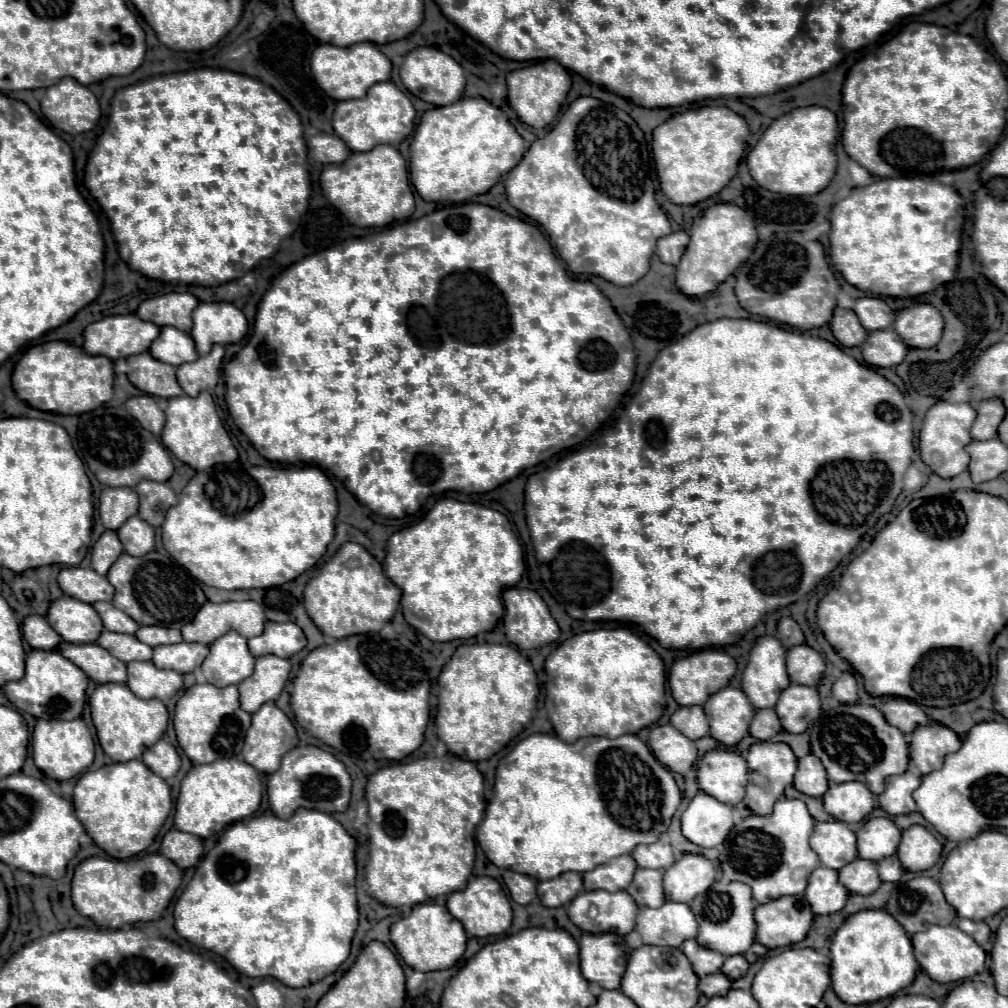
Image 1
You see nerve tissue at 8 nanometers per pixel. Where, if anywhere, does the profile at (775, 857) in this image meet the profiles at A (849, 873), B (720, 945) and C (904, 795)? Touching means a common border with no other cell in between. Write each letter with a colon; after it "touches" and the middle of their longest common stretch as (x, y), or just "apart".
A: apart
B: touches (743, 883)
C: apart

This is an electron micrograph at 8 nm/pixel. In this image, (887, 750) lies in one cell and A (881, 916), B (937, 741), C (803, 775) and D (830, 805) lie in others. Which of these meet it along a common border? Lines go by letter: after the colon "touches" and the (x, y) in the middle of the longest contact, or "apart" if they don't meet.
A: apart
B: touches (908, 752)
C: touches (822, 764)
D: touches (856, 782)

